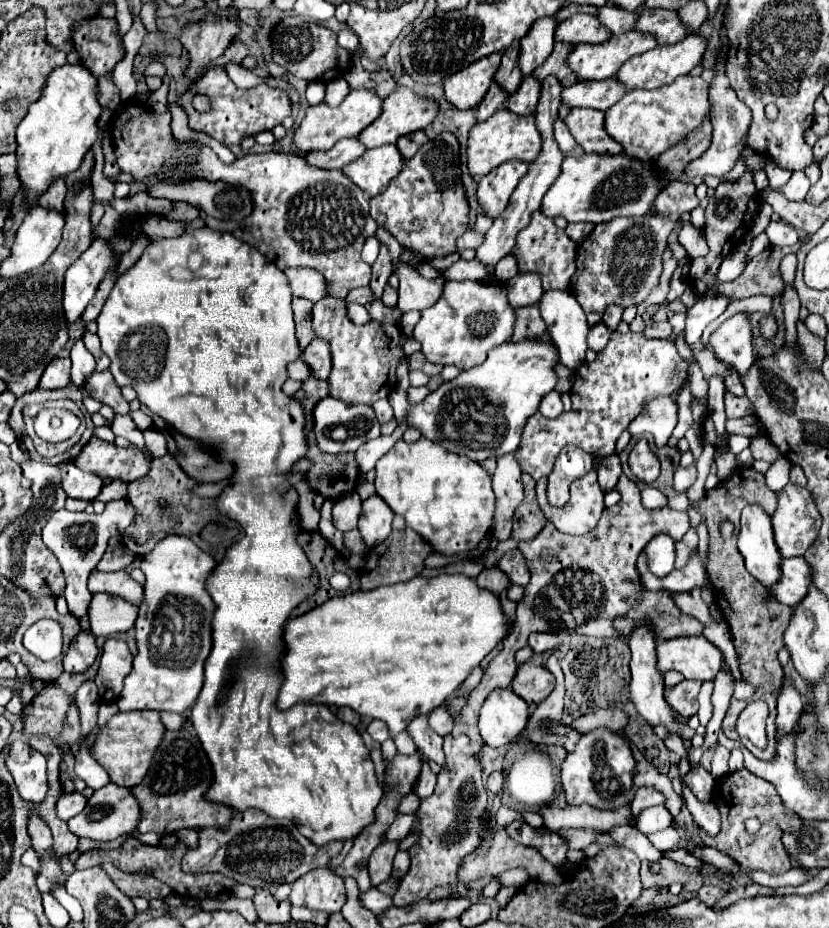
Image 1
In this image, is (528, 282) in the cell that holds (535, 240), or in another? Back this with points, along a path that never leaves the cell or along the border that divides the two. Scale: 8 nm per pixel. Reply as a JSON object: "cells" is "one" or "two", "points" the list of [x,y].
{"cells":"two","points":[[519,272],[539,273],[541,277],[543,291],[545,292]]}

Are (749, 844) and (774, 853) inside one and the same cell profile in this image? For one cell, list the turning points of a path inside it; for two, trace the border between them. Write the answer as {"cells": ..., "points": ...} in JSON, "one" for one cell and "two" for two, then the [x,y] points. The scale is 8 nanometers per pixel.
{"cells":"one","points":[[763,860]]}

